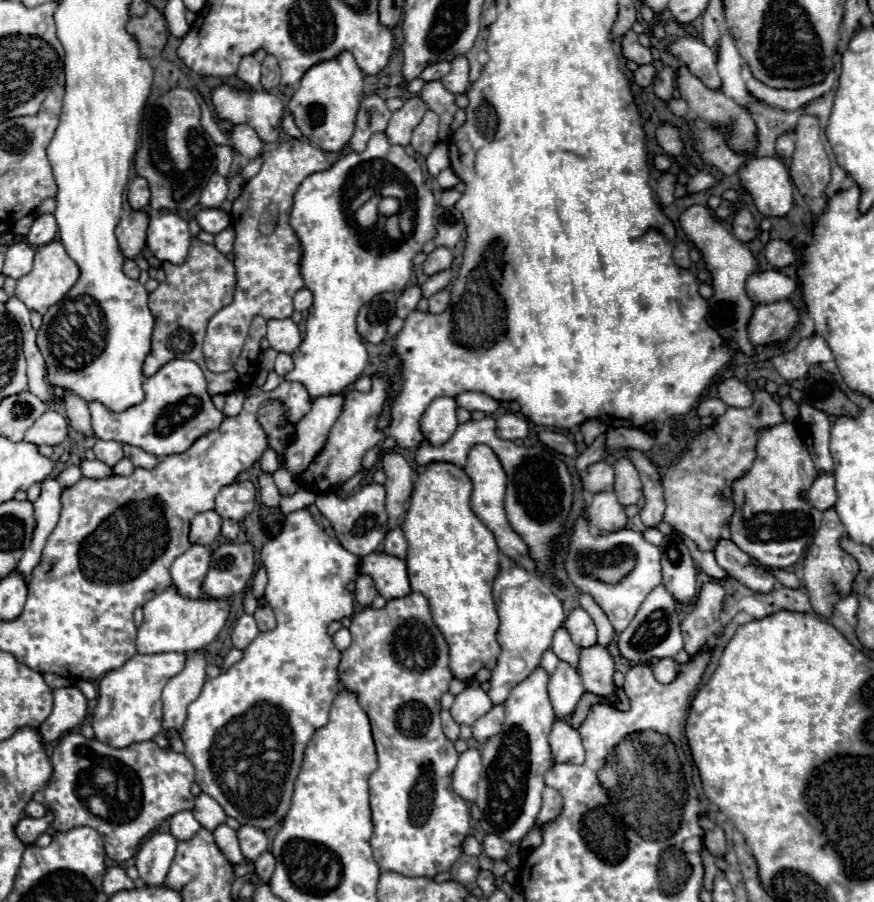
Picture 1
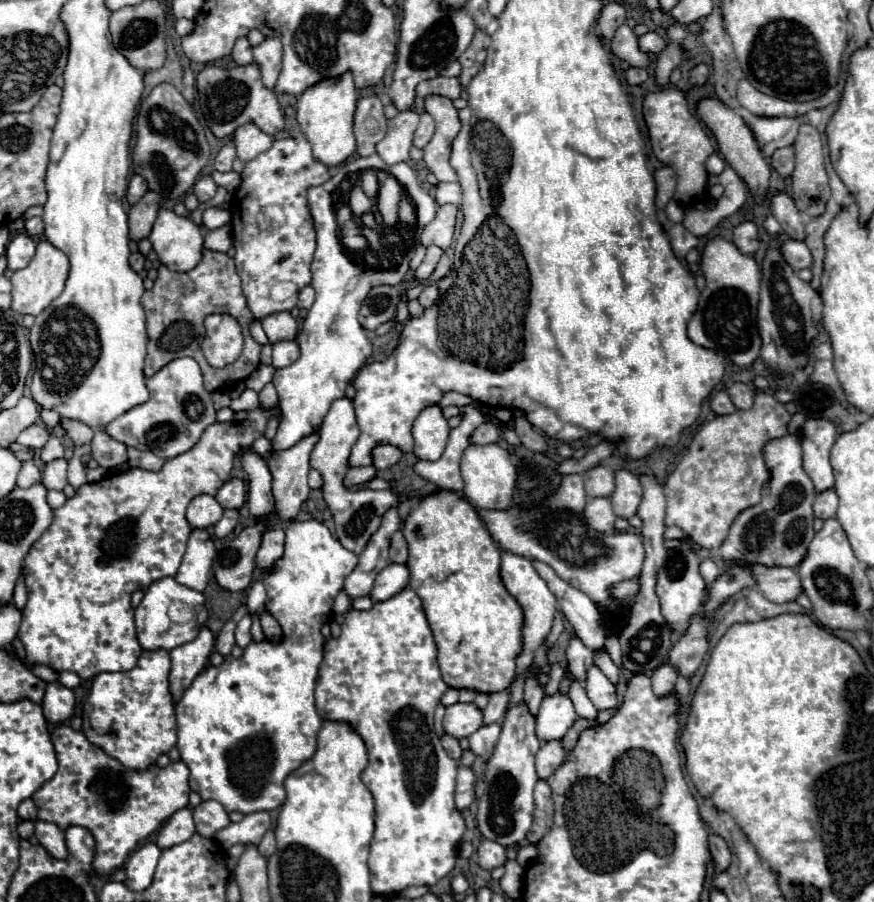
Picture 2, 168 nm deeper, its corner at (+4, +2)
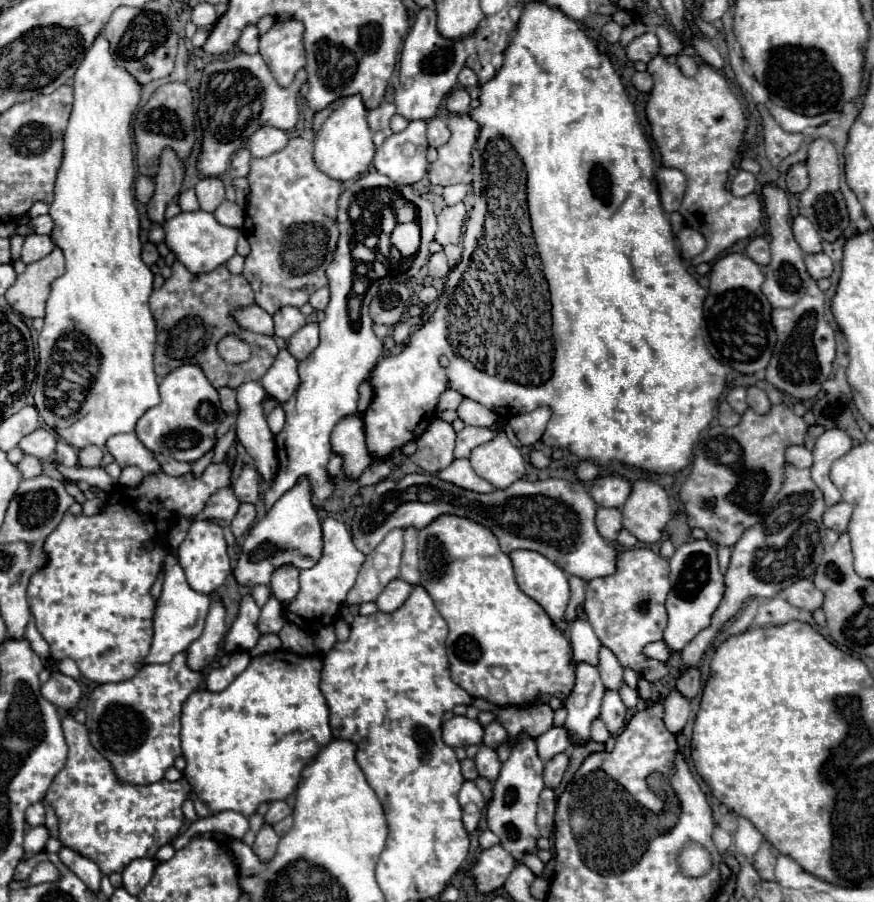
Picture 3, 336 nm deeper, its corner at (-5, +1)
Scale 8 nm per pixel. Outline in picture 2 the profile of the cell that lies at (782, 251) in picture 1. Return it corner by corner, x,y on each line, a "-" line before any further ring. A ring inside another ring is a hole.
784,241
784,245
780,245
780,251
784,253
784,259
792,265
792,269
800,271
800,269
808,269
812,267
812,253
810,249
806,247
806,243
802,241

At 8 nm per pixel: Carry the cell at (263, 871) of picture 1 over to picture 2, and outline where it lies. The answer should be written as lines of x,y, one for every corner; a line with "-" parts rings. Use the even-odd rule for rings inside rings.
268,829
268,831
264,833
262,841
258,843
258,849
260,849
260,853
264,853
266,857
270,857
270,855
274,853
274,849
276,849
276,839
274,839
274,829

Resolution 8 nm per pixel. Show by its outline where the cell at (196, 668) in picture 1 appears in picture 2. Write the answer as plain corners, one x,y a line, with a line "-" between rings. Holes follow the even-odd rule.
202,627
198,637
170,651
172,671
170,671
170,691
178,701
184,689
194,681
194,677
206,667
206,661
214,647
214,635
208,627

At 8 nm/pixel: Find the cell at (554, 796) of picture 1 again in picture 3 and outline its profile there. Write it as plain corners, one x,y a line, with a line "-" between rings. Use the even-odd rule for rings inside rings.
543,788
537,812
537,828
543,838
551,836
553,822
555,822
555,792
551,788

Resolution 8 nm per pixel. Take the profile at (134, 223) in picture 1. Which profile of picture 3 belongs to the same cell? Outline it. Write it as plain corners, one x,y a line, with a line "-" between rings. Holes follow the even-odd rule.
163,150
159,160
159,174
155,176
155,194
147,204
147,216
153,224
165,222
165,208
181,192
183,182
183,162
175,156
173,150

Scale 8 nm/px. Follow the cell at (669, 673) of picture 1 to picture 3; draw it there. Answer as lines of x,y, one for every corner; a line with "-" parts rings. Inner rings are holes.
673,688
669,696
665,698
665,720
663,722
667,730
673,734
681,732
689,714
691,714
691,702
687,698
681,698
681,694
677,694
677,688

